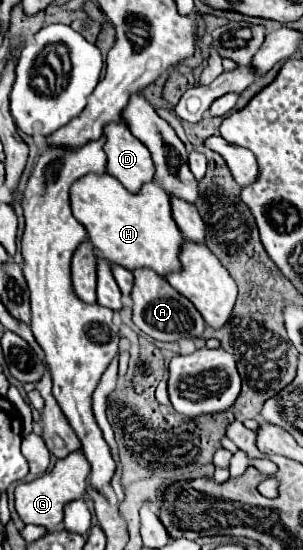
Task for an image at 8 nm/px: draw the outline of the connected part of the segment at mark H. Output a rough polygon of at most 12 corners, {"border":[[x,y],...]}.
{"border":[[109,173],[71,187],[75,219],[103,259],[179,271],[183,235],[153,181]]}

